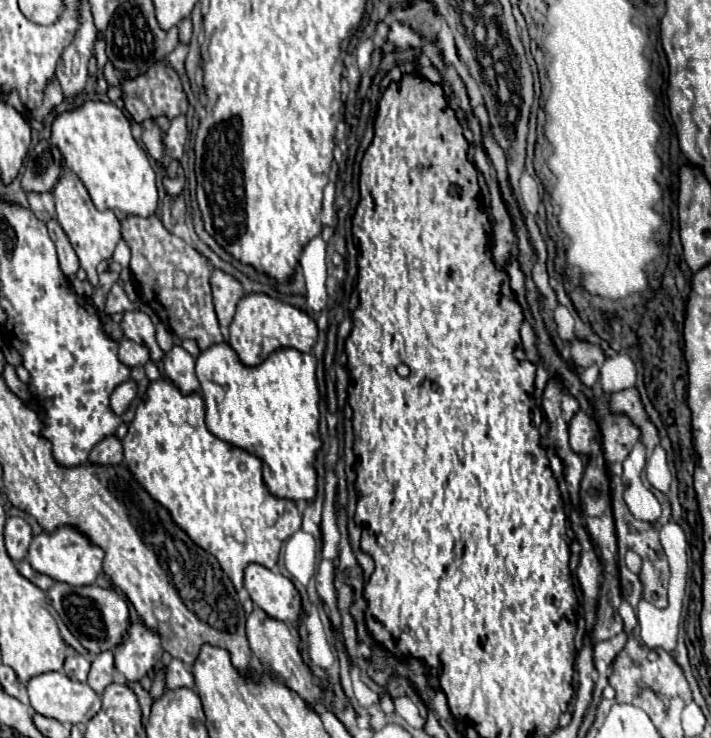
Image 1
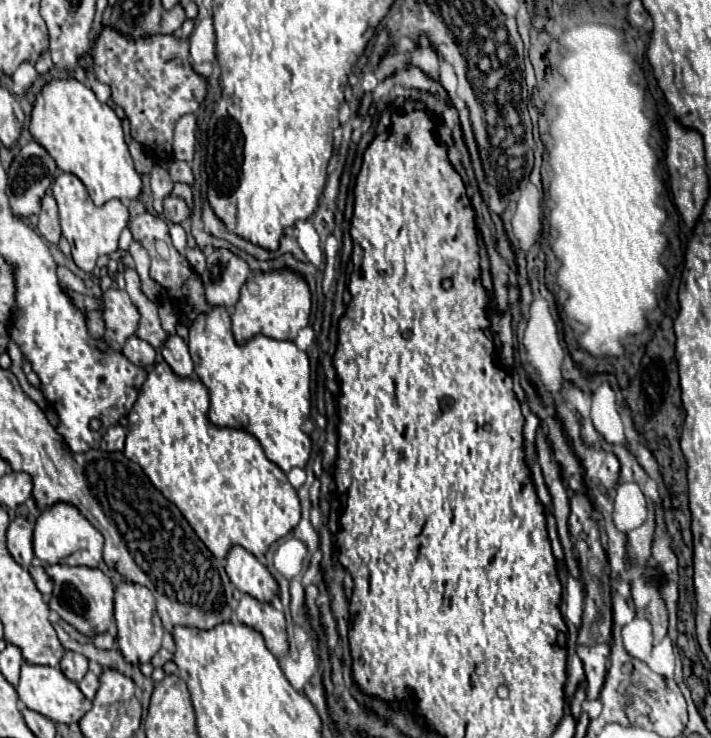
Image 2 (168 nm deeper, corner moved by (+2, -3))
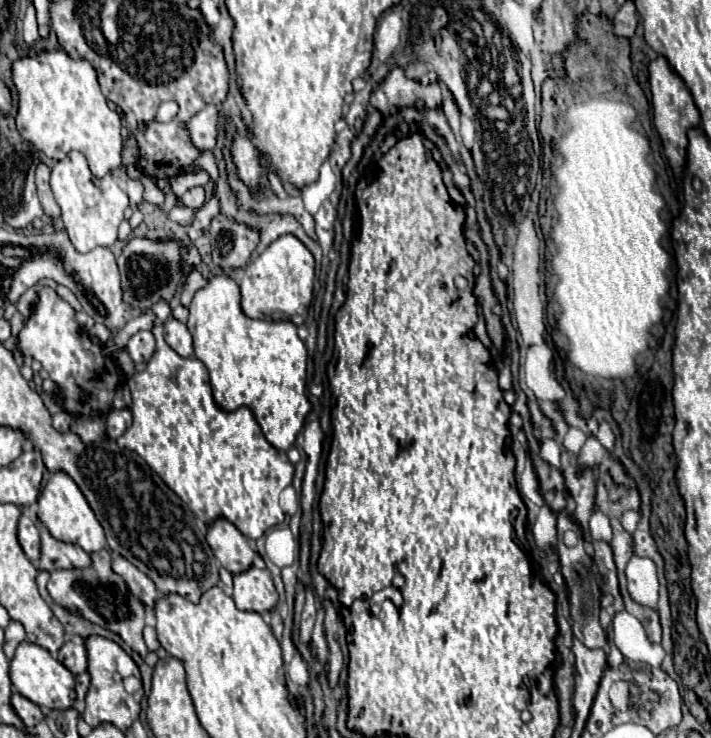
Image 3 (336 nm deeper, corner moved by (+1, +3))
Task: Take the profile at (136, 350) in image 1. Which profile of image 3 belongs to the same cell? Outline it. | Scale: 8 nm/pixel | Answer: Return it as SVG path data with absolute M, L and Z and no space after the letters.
M140 330L138 334L134 334L128 344L126 344L126 352L130 354L130 358L134 362L148 362L152 358L152 354L156 352L156 340L154 334L150 330Z

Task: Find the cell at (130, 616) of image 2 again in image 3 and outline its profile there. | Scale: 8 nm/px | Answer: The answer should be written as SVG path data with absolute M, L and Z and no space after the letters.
M116 556L112 560L112 566L114 566L116 574L122 574L122 578L130 586L130 590L134 590L134 594L138 594L138 598L142 598L142 602L148 608L152 608L154 602L158 600L158 590L156 590L154 582L144 572L140 572L134 564L130 564L126 558L122 558L122 556Z

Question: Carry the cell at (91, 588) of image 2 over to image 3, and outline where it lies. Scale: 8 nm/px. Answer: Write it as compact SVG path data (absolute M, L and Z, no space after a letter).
M36 520L40 536L42 536L42 556L40 556L40 570L62 570L62 568L82 568L90 564L90 556L76 544L62 542L50 536L50 532Z

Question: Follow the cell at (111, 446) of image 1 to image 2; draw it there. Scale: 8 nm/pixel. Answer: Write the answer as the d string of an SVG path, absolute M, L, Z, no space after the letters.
M113 426L109 428L109 432L105 432L103 440L101 440L101 450L105 452L117 452L117 450L123 450L125 446L125 436L127 436L127 430L123 426Z

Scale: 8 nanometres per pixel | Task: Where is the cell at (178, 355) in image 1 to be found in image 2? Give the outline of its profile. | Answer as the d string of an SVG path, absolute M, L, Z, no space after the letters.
M169 336L167 342L163 344L161 354L179 378L191 378L193 376L193 360L189 356L189 348L179 336Z

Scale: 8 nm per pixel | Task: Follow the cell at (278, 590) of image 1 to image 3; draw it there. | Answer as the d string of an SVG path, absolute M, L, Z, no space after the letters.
M216 518L208 524L206 542L220 564L232 574L240 574L252 566L254 550L248 546L248 538L226 518Z

